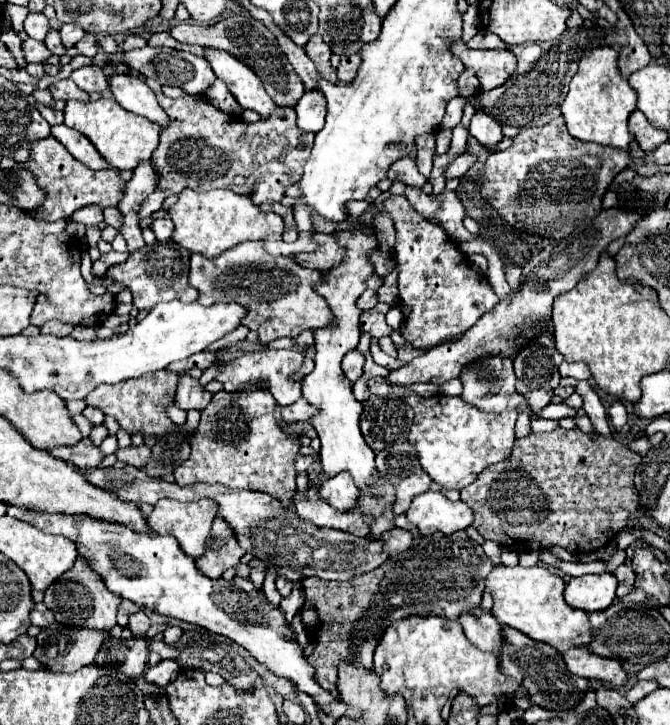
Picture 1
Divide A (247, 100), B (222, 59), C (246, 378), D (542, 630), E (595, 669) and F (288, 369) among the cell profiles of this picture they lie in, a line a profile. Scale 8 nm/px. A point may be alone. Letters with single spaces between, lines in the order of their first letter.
A B
C F
D
E

